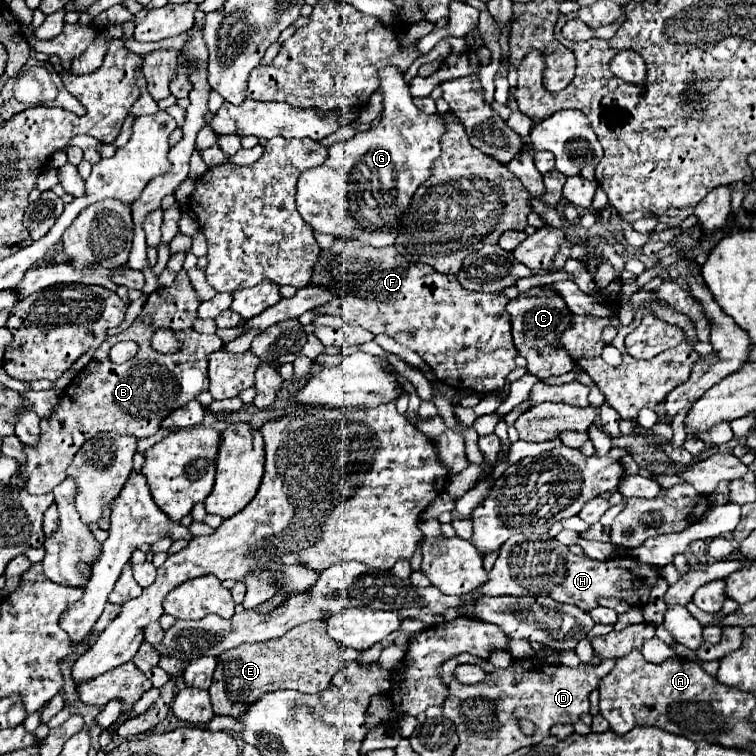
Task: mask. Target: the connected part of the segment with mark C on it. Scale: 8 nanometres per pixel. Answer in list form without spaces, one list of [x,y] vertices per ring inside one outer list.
[[[544,287],[528,289],[508,303],[508,313],[512,315],[514,345],[518,353],[526,357],[528,373],[536,375],[538,379],[546,379],[564,375],[576,367],[576,363],[572,363],[572,357],[564,351],[564,347],[560,347],[560,335],[564,333],[564,327],[572,323],[572,313],[560,295],[546,291]]]

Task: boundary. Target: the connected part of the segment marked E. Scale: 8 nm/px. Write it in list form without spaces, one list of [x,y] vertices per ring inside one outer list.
[[[310,621],[290,629],[280,639],[242,643],[224,651],[214,669],[214,681],[218,681],[218,701],[212,701],[214,713],[240,717],[242,711],[248,709],[248,703],[278,689],[296,689],[302,693],[320,693],[328,689],[332,675],[342,665],[338,647],[340,643],[326,633],[324,621]]]

